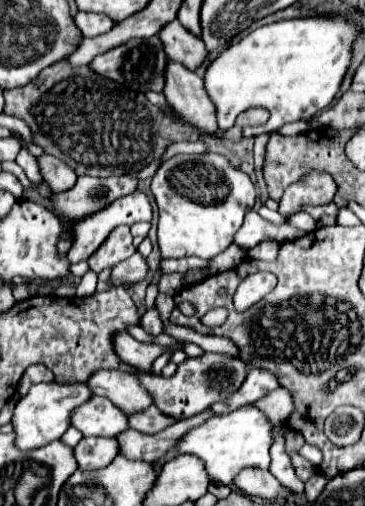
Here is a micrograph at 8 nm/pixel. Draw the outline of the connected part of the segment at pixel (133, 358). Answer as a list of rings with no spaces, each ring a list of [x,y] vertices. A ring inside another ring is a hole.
[[[126,331],[112,337],[112,343],[116,345],[116,353],[118,353],[120,361],[124,361],[140,371],[148,371],[152,361],[156,357],[160,357],[162,353],[174,353],[178,347],[182,347],[182,345],[162,347],[162,345],[154,345],[154,343],[140,343],[134,337],[130,337]]]

